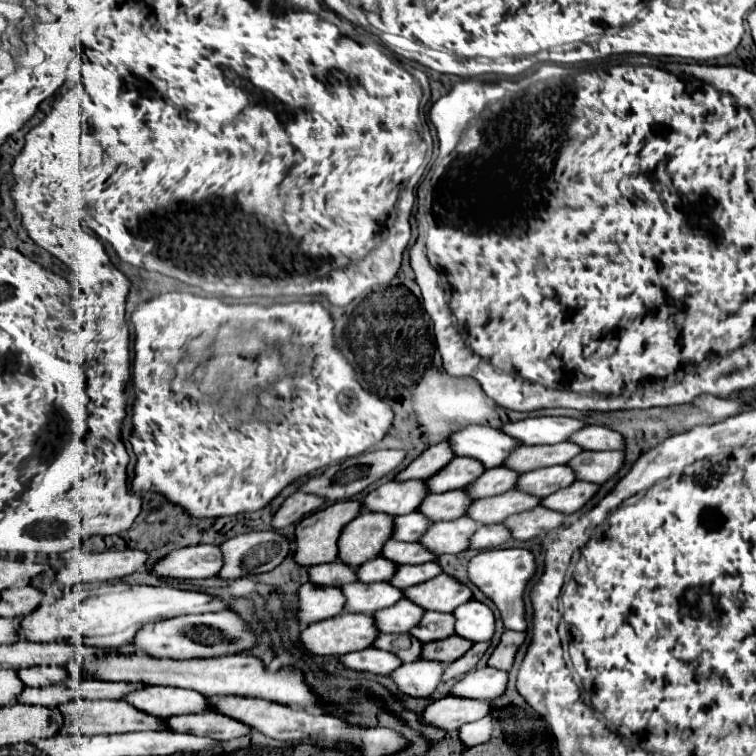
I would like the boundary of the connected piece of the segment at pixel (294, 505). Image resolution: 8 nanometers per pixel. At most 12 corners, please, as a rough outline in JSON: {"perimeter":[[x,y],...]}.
{"perimeter":[[295,493],[275,513],[283,529],[325,507],[325,497]]}

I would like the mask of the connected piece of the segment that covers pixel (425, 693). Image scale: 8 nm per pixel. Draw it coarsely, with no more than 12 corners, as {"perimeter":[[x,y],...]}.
{"perimeter":[[405,663],[391,673],[411,697],[429,697],[441,685],[445,663]]}

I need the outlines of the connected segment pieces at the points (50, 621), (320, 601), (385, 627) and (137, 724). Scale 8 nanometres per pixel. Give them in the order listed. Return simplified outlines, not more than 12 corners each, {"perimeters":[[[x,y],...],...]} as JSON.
{"perimeters":[[[117,583],[23,617],[39,643],[119,647],[143,625],[231,609],[221,597]],[[301,585],[299,621],[305,625],[345,611],[341,587]],[[405,599],[375,613],[381,633],[417,627],[423,607]],[[73,701],[83,735],[167,731],[127,701]]]}

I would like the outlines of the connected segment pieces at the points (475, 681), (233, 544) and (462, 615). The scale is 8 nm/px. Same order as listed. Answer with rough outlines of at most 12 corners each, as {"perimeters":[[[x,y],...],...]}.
{"perimeters":[[[485,667],[467,673],[451,695],[497,699],[505,693],[507,671]],[[251,531],[221,545],[219,577],[273,571],[295,543],[277,531]],[[479,601],[453,611],[457,635],[479,643],[495,635],[495,615]]]}

